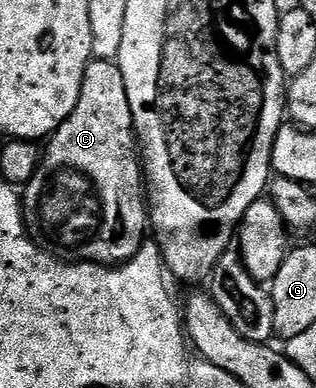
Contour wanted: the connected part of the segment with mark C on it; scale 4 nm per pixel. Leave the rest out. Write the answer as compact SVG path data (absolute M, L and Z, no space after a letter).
M96 58L90 60L87 70L83 74L83 86L79 90L79 102L75 102L75 110L71 110L71 114L57 127L57 131L48 137L43 148L41 164L35 170L32 178L29 179L28 184L24 185L23 211L28 235L32 236L34 241L56 250L62 257L73 262L103 264L106 266L125 264L132 256L136 256L139 249L146 244L145 228L147 232L151 224L151 216L147 211L147 196L143 191L143 164L139 159L139 141L133 126L131 102L127 98L127 82L123 82L121 67L117 65L116 60L98 60Z

